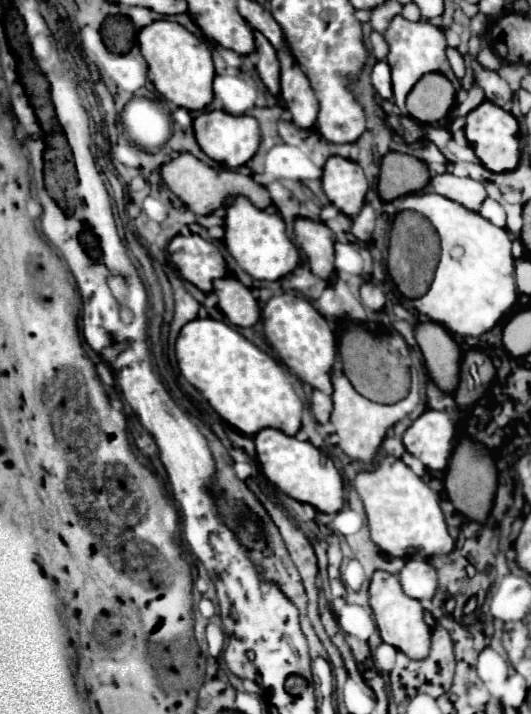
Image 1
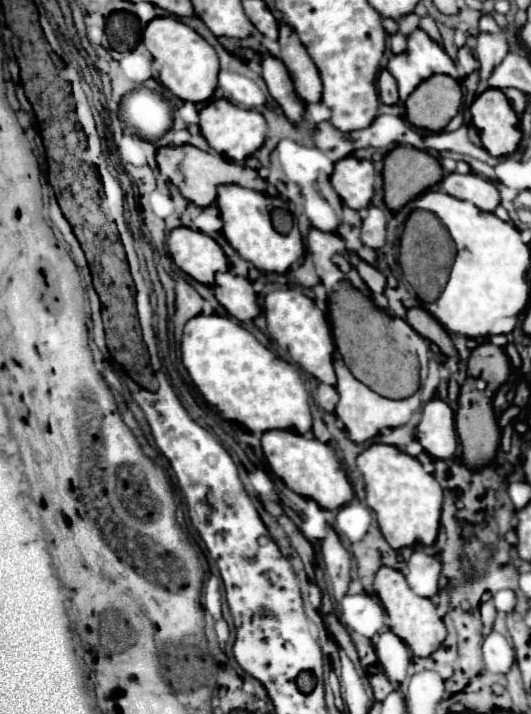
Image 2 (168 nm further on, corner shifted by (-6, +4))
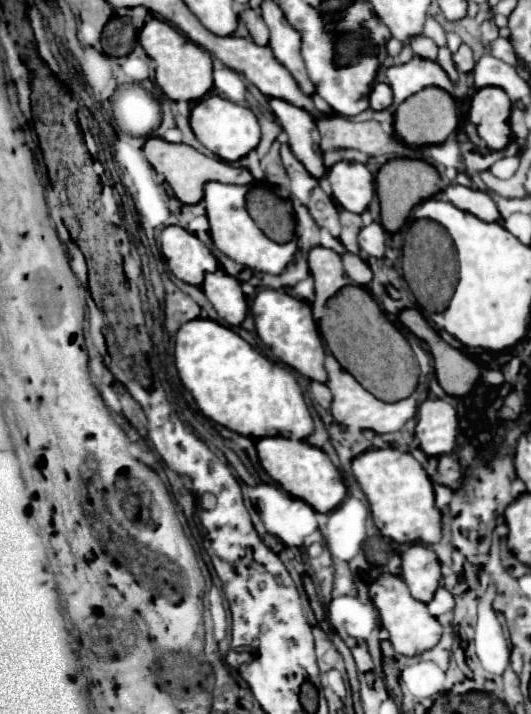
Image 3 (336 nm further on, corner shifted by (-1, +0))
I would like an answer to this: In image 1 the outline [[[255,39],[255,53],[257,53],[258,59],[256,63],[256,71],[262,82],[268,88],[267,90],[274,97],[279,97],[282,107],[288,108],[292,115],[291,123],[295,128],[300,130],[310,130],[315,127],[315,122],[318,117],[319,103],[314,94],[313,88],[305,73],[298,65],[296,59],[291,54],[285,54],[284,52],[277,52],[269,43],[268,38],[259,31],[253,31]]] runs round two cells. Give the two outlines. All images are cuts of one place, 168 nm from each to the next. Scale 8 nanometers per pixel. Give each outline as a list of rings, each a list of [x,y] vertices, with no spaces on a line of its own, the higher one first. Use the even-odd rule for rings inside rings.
[[[253,31],[255,39],[255,53],[258,59],[256,63],[256,71],[262,82],[268,88],[267,90],[274,97],[279,97],[280,94],[280,72],[281,65],[278,59],[277,50],[269,43],[268,38],[259,31]]]
[[[277,52],[278,59],[280,59],[281,72],[280,72],[280,94],[282,107],[288,108],[292,115],[291,123],[295,128],[300,130],[310,130],[315,127],[315,122],[318,117],[319,103],[314,94],[313,88],[305,73],[298,65],[296,59],[291,54],[285,54],[284,52]]]

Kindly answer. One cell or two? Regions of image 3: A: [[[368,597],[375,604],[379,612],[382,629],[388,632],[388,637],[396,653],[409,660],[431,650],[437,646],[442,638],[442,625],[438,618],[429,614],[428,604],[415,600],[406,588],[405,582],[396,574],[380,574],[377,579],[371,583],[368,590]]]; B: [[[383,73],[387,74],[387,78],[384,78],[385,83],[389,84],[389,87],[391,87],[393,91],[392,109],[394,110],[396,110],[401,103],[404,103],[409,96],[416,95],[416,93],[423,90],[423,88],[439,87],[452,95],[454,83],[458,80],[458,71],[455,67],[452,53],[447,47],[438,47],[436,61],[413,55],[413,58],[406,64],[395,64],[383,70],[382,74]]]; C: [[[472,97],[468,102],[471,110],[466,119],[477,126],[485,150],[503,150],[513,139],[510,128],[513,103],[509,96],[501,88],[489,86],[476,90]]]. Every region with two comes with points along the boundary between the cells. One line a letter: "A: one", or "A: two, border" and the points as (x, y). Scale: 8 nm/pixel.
A: one
B: two, border (436, 60), (445, 72), (453, 83)
C: one

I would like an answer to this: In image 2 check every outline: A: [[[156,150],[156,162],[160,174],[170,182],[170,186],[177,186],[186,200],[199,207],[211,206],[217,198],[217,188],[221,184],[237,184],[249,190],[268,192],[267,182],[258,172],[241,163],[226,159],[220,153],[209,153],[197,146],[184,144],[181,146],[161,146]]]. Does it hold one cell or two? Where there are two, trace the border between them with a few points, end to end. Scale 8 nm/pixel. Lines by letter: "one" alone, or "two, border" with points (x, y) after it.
A: one

